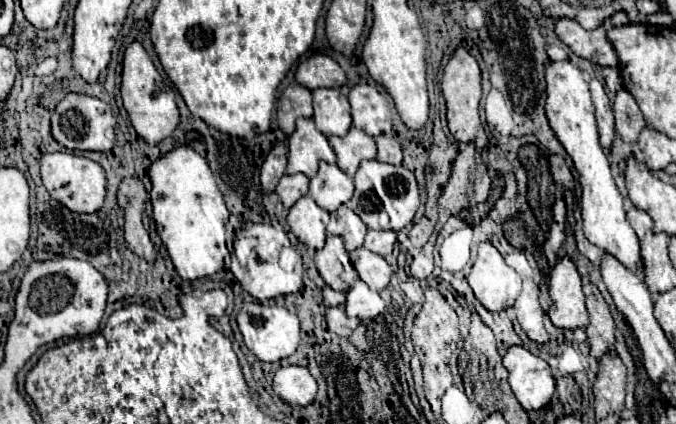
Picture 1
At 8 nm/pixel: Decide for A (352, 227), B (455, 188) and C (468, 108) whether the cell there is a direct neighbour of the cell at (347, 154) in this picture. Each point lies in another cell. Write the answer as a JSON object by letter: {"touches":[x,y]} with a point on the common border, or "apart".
{"A":"apart","B":"apart","C":"apart"}

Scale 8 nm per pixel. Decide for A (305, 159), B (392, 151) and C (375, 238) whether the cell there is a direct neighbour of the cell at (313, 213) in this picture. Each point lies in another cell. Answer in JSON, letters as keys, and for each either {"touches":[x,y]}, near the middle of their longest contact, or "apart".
{"A":"apart","B":"apart","C":"apart"}

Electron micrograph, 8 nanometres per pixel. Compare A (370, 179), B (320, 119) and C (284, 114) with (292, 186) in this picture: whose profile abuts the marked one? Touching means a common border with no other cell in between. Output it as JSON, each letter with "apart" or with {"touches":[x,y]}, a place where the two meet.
{"A":"apart","B":"apart","C":"apart"}

